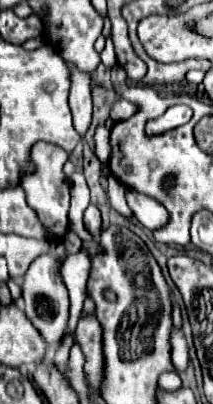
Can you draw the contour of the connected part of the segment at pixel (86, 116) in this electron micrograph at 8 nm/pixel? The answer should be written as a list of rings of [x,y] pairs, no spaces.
[[[66,63],[66,67],[70,69],[70,109],[74,115],[74,127],[80,135],[84,135],[92,119],[90,75],[72,63]]]

